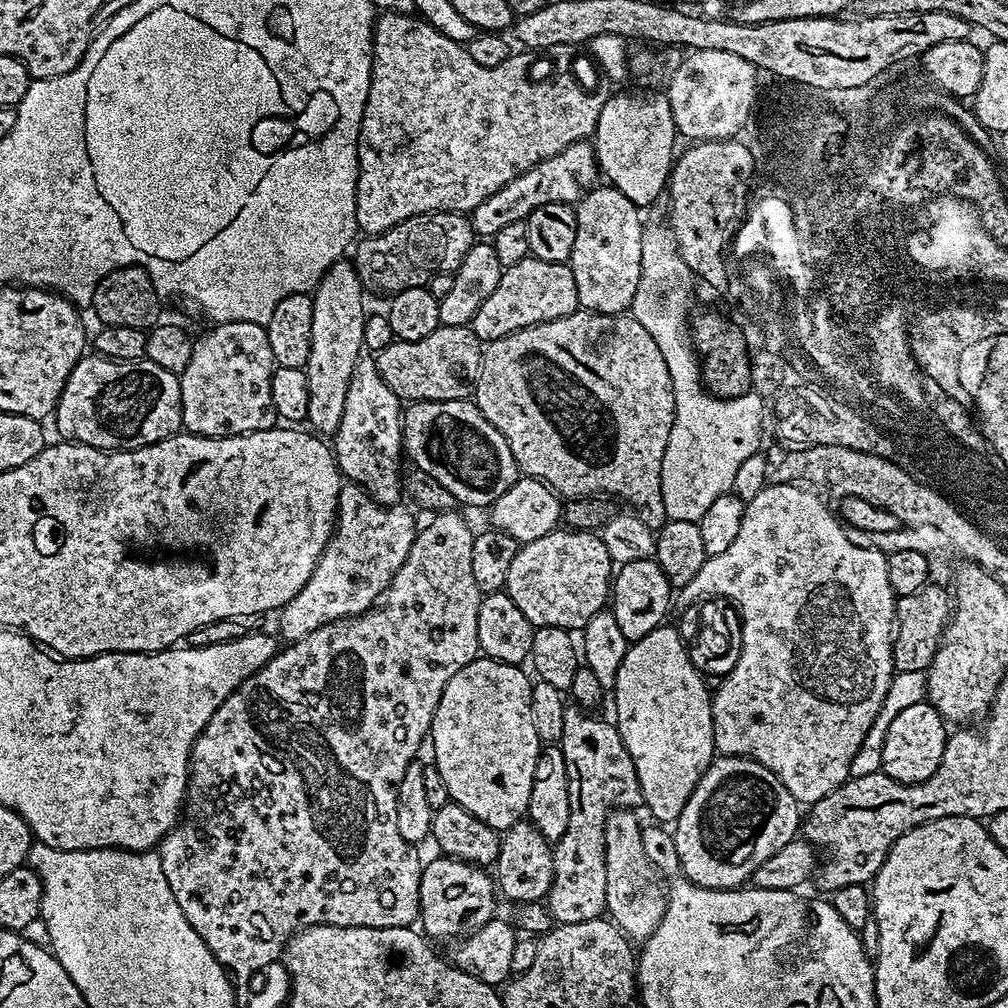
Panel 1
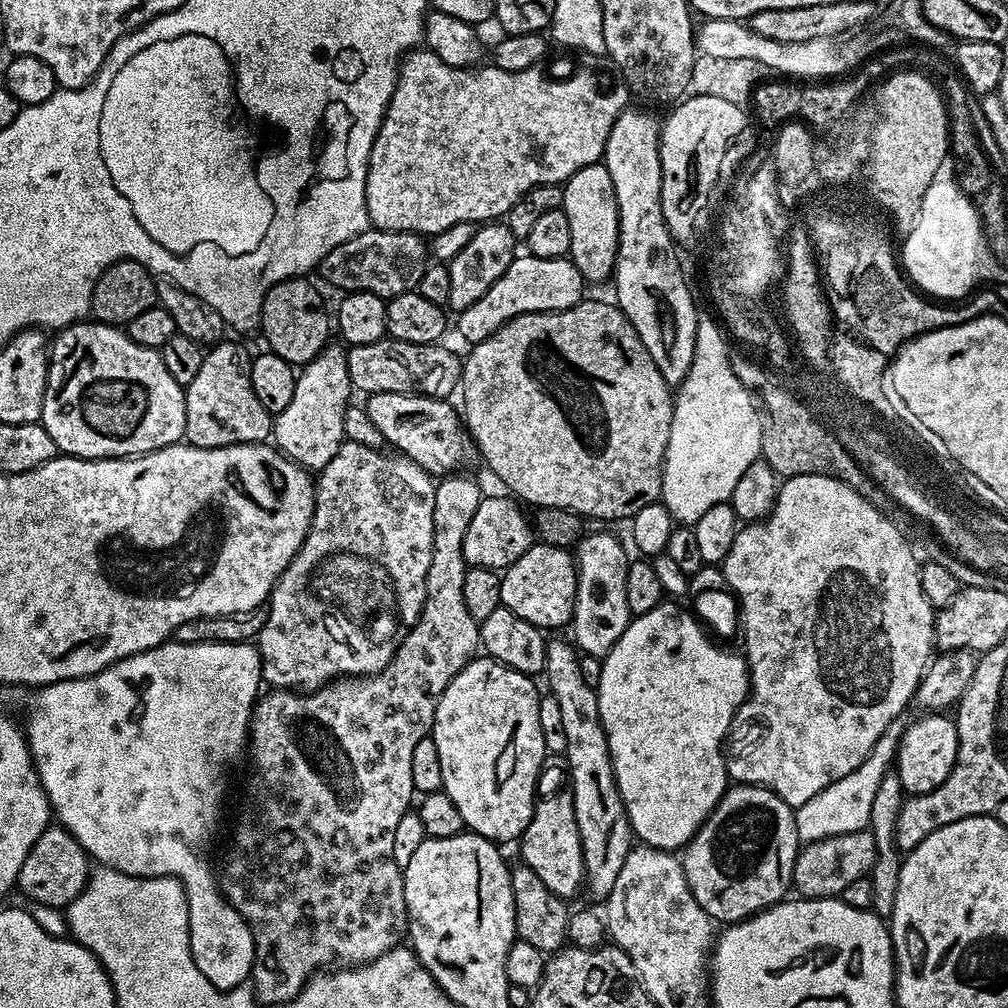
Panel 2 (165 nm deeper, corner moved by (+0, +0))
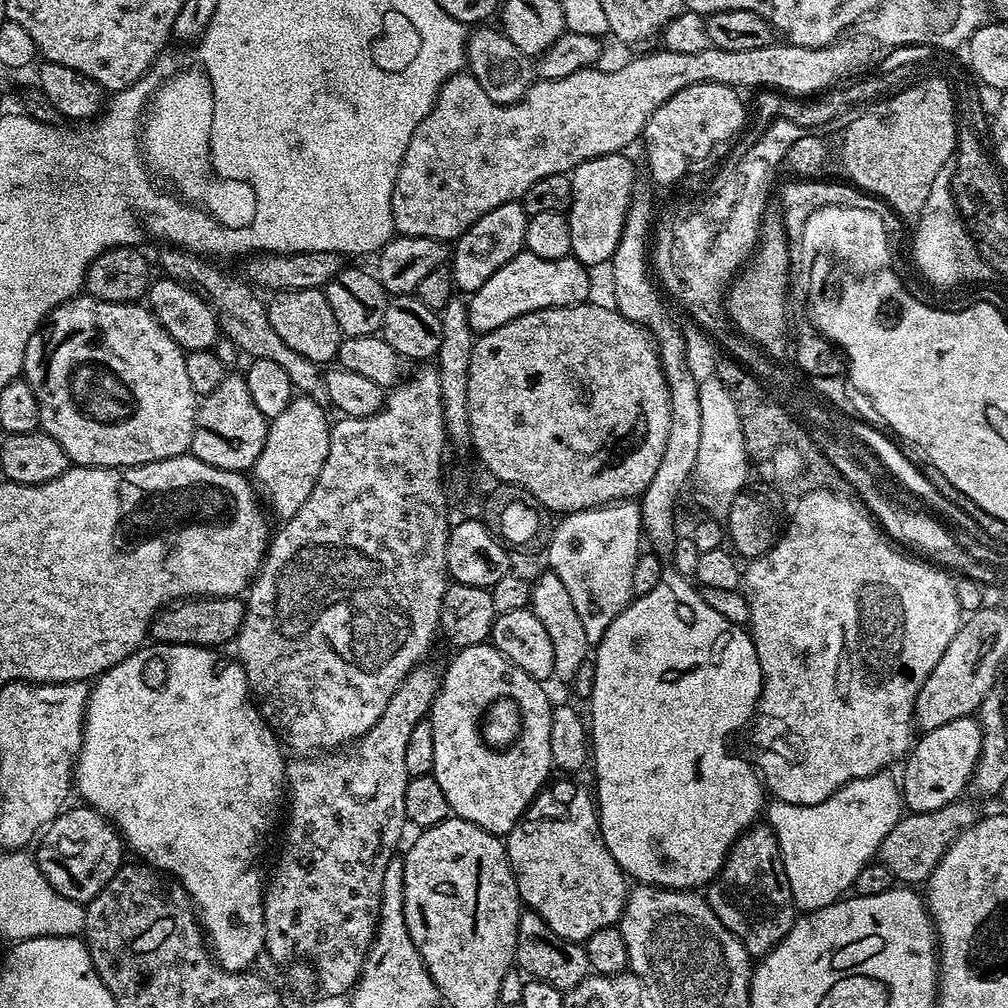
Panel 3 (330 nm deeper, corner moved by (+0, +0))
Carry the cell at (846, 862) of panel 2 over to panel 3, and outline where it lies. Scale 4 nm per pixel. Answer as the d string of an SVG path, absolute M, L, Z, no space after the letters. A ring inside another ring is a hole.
M968 798L955 800L952 804L942 806L929 812L908 812L901 815L900 820L890 830L890 834L882 840L878 853L879 863L885 864L890 874L901 885L920 886L931 876L940 859L950 850L950 846L967 828L976 825L978 813Z

